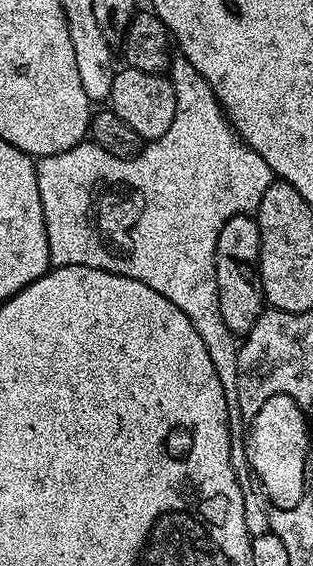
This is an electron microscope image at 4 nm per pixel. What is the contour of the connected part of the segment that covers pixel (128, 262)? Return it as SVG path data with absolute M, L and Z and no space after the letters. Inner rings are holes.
M181 57L171 58L168 78L172 89L176 89L176 117L172 121L172 125L168 125L168 133L164 133L164 137L159 139L149 140L137 152L139 155L135 159L121 159L118 156L121 154L115 153L111 148L101 147L99 143L93 141L83 141L77 143L72 149L64 149L64 153L44 155L37 160L40 205L44 205L44 225L48 233L50 261L54 267L84 265L85 267L111 271L124 277L132 277L136 281L144 281L144 285L148 285L148 289L156 289L156 293L160 293L160 297L168 297L168 301L172 301L172 305L176 305L176 309L184 312L188 321L192 321L192 325L196 325L196 333L200 333L200 337L206 342L208 357L212 357L212 365L216 368L216 377L220 377L227 398L232 399L236 397L236 377L238 376L236 361L238 360L240 339L228 329L228 325L224 325L224 317L220 317L216 269L214 268L216 241L220 237L220 229L224 229L224 225L229 219L237 215L250 215L257 212L264 193L268 193L268 189L276 181L276 176L268 165L268 161L264 161L264 157L260 157L260 153L256 153L246 143L243 143L238 132L230 126L229 119L222 114L222 107L218 103L216 93L212 93L212 85L208 85L208 81L200 73L200 69L196 69L196 65L192 65L192 61Z

